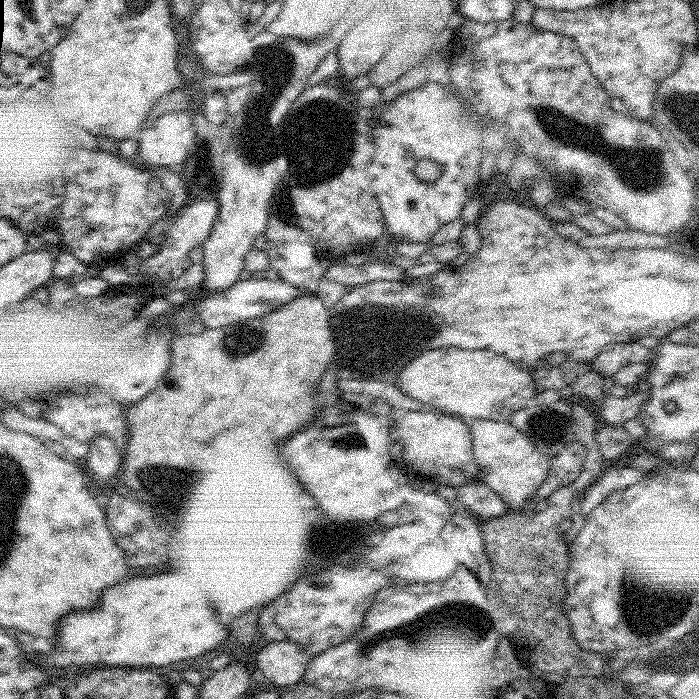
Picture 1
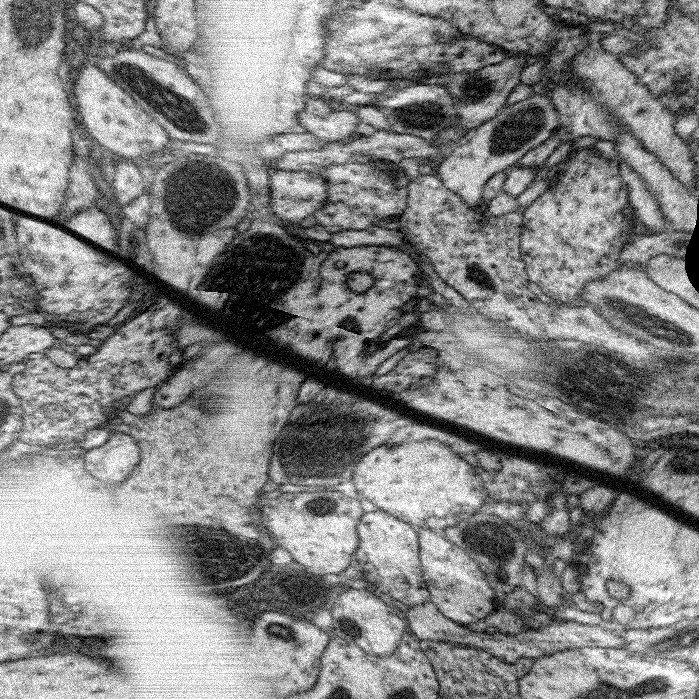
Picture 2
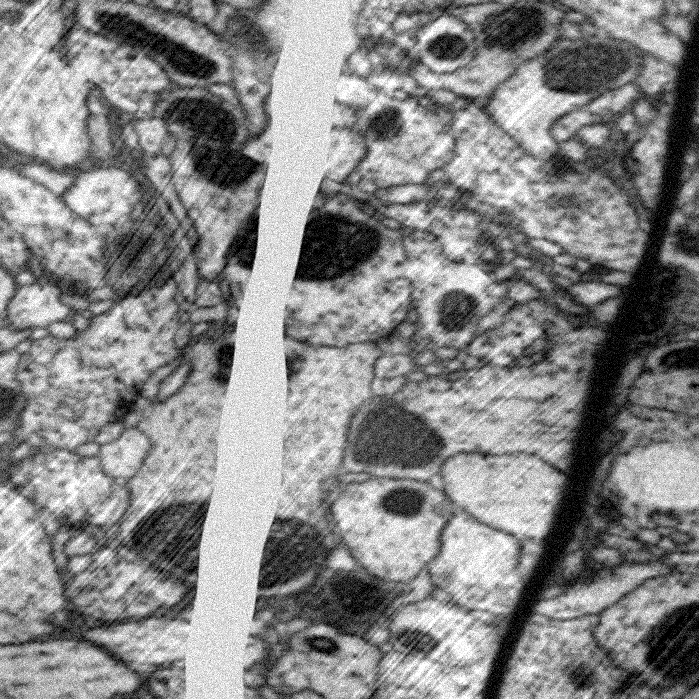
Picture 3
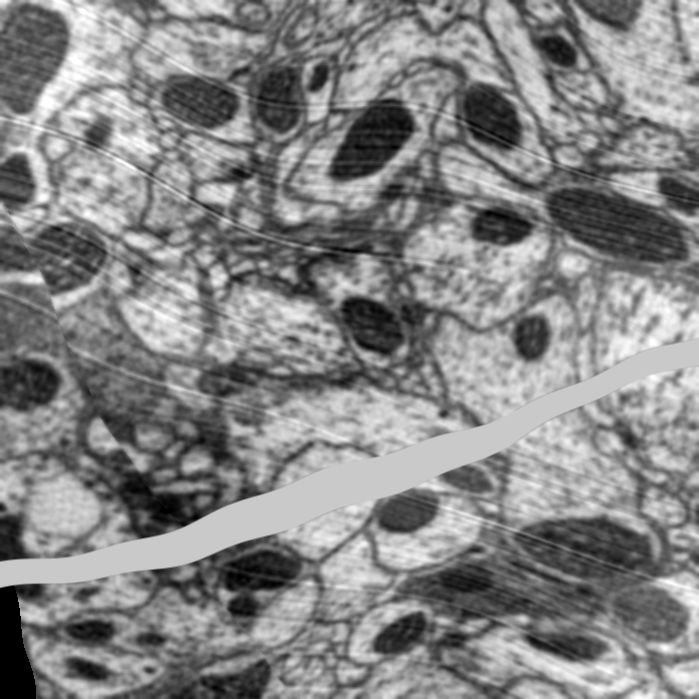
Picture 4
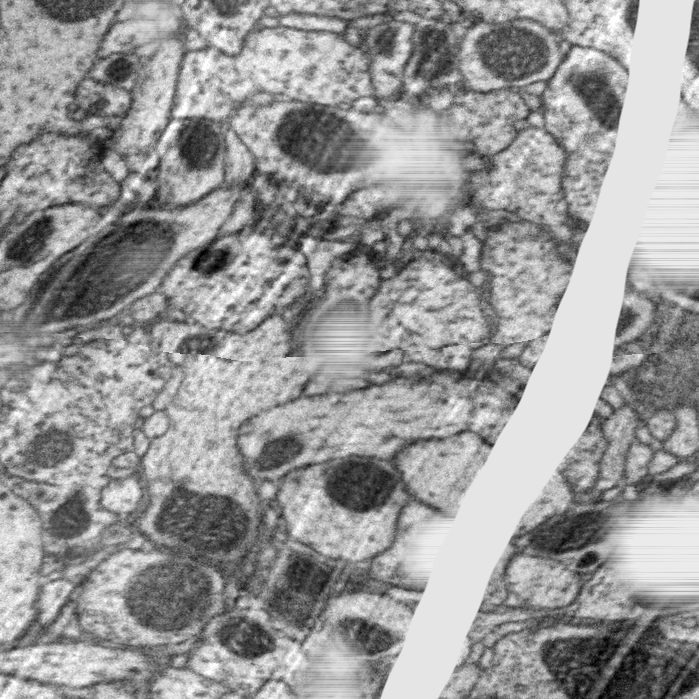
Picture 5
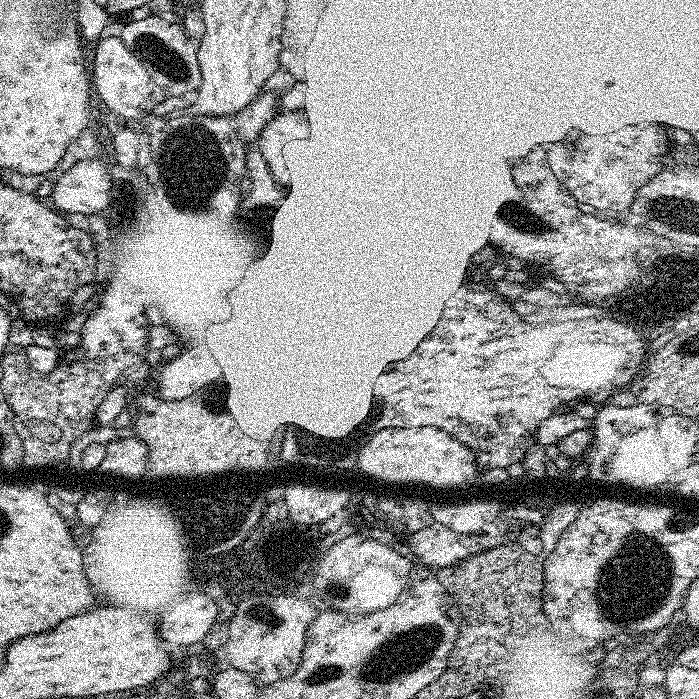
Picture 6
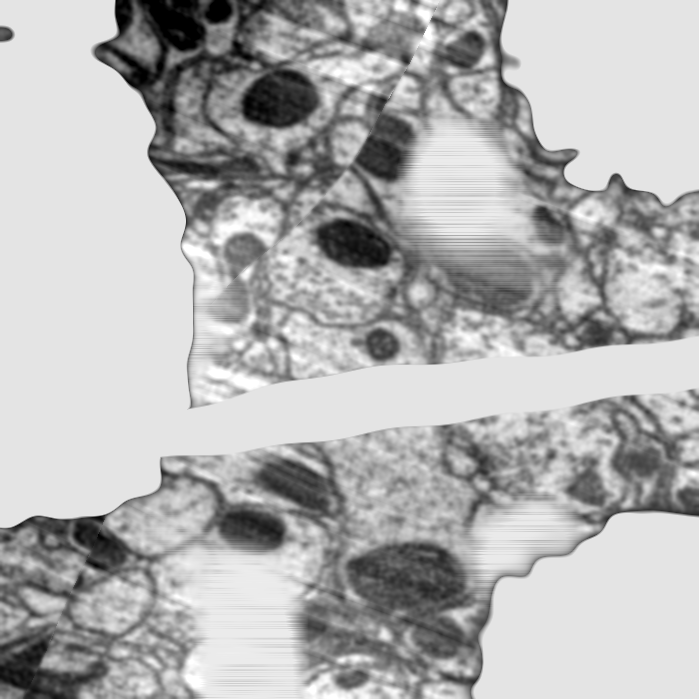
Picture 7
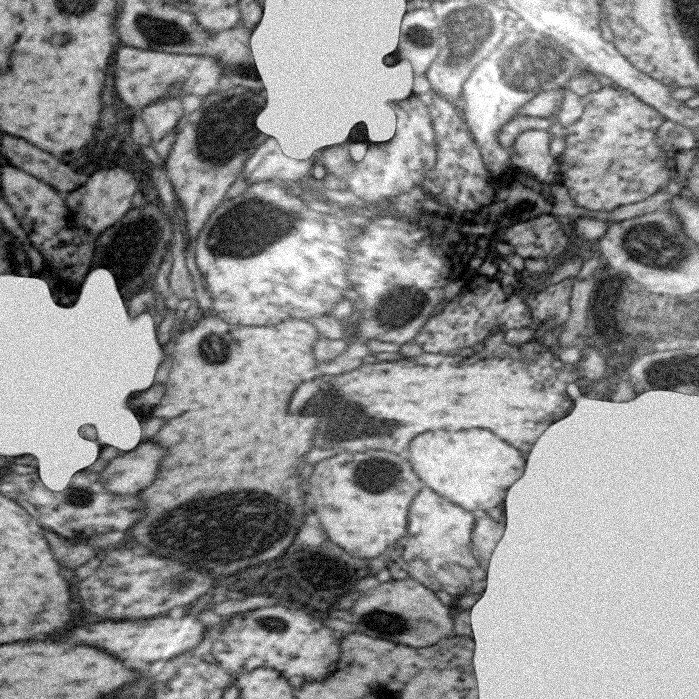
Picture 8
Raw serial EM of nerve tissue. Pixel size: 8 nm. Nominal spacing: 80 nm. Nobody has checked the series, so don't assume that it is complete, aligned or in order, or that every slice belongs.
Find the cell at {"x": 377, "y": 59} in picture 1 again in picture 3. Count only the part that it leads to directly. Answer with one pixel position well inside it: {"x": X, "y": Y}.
{"x": 339, "y": 151}

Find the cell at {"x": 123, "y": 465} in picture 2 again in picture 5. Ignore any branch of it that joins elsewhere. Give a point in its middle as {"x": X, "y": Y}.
{"x": 124, "y": 496}

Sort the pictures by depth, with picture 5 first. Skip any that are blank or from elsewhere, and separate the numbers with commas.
5, 4, 7, 8, 3, 2, 6, 1

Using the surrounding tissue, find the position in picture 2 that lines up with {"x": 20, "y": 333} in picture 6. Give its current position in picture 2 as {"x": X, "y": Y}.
{"x": 51, "y": 347}

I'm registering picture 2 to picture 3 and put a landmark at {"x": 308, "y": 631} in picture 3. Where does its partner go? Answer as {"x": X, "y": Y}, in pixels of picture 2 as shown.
{"x": 259, "y": 616}

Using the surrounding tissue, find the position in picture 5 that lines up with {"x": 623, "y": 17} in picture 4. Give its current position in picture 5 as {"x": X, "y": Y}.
{"x": 54, "y": 18}

